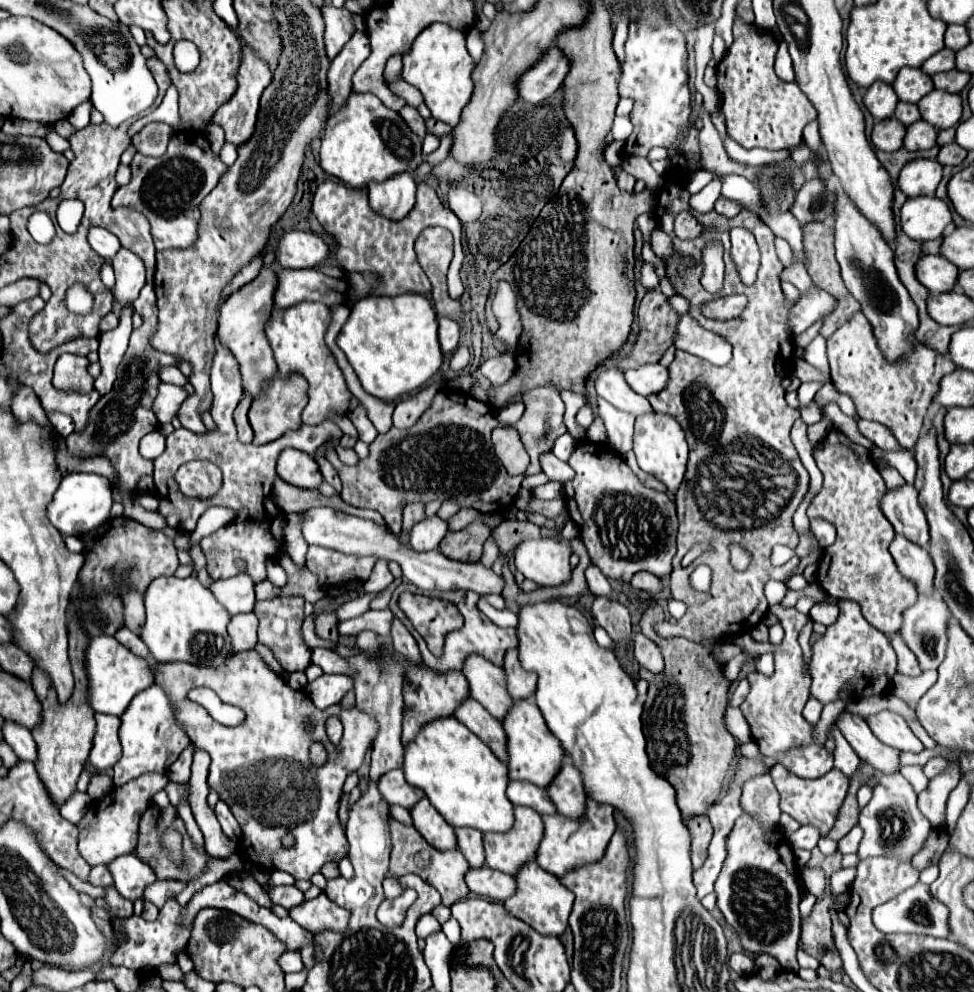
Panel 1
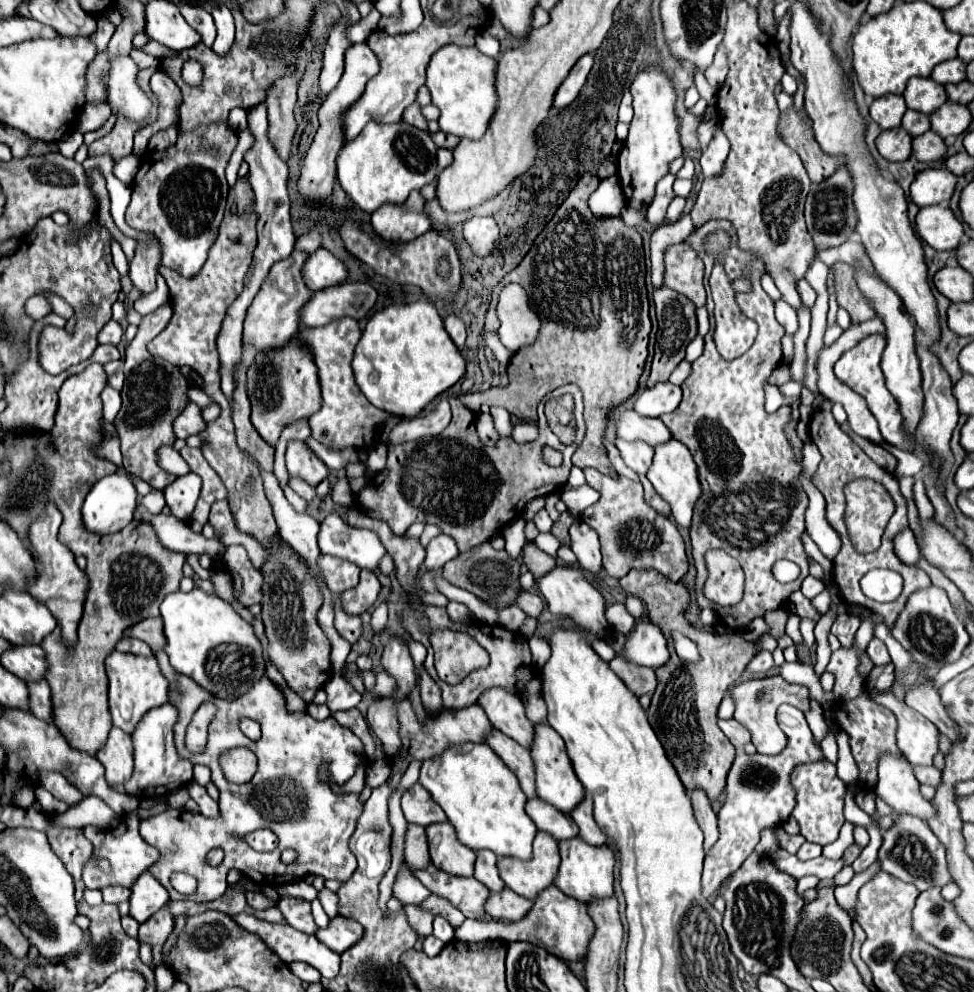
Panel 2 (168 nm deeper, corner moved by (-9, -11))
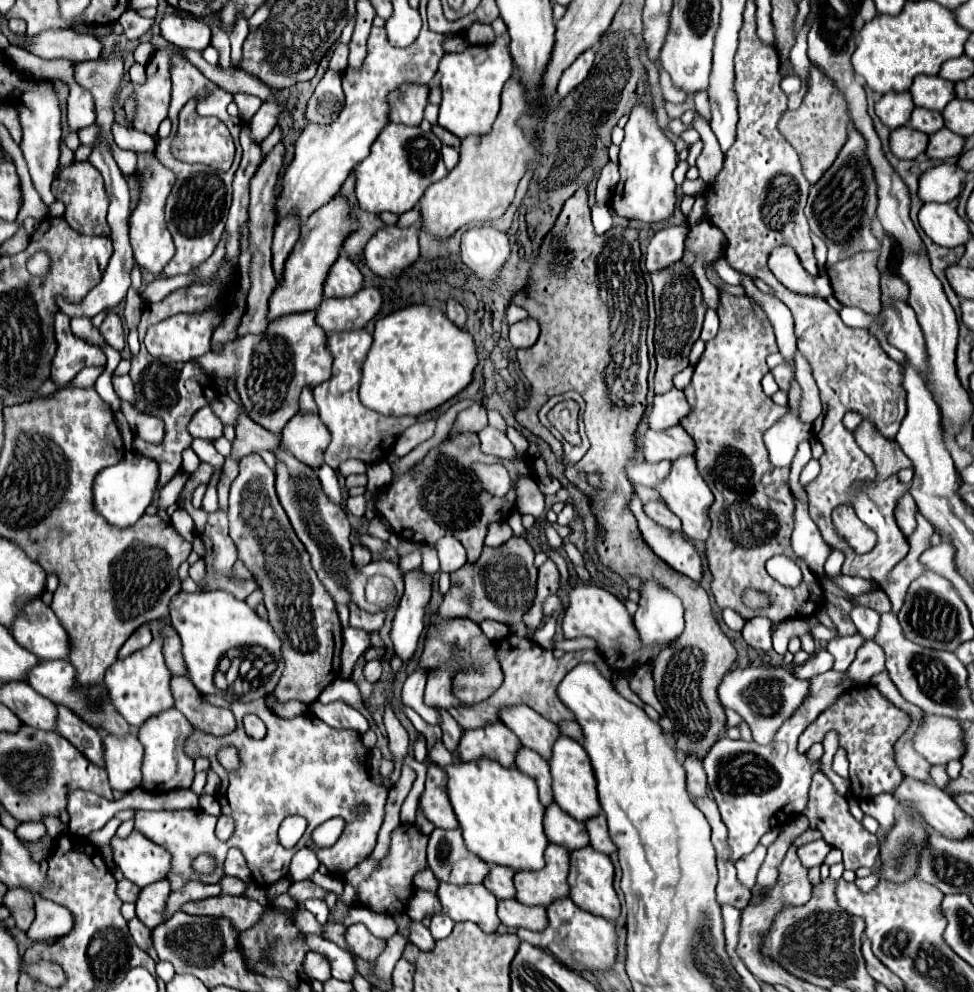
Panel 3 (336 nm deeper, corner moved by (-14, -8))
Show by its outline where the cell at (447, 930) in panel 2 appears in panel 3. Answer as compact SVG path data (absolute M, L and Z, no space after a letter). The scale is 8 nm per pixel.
M434 914L434 916L432 916L430 932L432 932L432 936L434 936L436 940L446 938L446 936L452 932L452 928L454 928L454 922L452 922L448 916L444 916L444 914Z

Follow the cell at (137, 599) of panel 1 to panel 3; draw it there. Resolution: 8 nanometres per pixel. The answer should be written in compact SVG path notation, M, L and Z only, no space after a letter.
M172 676L172 696L176 700L176 708L194 728L214 736L226 736L236 728L234 714L226 708L208 704L186 676Z

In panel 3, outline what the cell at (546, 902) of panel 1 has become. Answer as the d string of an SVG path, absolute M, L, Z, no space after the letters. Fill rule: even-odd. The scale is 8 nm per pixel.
M570 898L556 900L554 904L550 904L548 920L550 920L550 924L544 932L530 932L530 930L520 928L518 938L532 946L548 948L552 952L552 956L556 956L556 960L560 960L564 966L568 966L574 972L584 972L584 970L608 972L614 968L616 954L618 954L618 936L616 936L614 924L610 920L594 916L586 910L580 910L576 904L572 904ZM554 942L556 942L556 948L550 948Z

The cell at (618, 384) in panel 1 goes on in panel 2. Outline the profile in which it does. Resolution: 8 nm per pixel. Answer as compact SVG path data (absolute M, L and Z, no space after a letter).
M621 409L617 415L617 435L633 441L633 439L643 439L651 447L665 443L671 439L671 431L665 427L661 419L651 419L651 417L639 417L635 409Z

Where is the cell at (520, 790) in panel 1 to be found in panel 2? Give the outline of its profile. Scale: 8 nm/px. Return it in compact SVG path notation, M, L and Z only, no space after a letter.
M535 797L527 799L525 811L531 817L531 821L537 825L537 829L551 833L557 841L571 839L577 835L577 825L573 819L569 819L565 813L555 809L553 805L547 805L547 801Z

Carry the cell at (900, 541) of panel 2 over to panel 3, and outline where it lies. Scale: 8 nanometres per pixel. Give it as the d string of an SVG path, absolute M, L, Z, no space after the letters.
M906 492L900 496L900 504L896 506L896 524L904 532L904 536L910 536L916 530L916 502L912 500L912 494Z

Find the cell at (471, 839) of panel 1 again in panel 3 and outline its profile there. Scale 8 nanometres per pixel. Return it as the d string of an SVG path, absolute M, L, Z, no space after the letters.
M490 866L490 874L484 880L484 886L498 898L498 900L508 900L516 898L516 888L514 888L514 872L512 868L504 866Z

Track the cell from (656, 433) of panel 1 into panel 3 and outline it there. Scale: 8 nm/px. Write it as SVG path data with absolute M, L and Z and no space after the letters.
M694 456L678 458L678 460L672 464L670 476L668 476L664 482L660 482L656 490L658 490L660 496L664 498L666 506L682 520L682 530L684 530L686 538L706 542L708 536L710 536L710 518L708 518L708 510L710 510L710 506L712 506L712 502L714 502L714 496L712 496L710 488L706 486L706 482L702 480L702 476L698 474Z

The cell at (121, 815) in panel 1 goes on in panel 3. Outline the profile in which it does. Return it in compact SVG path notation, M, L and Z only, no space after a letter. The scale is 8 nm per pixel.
M132 832L128 838L112 838L114 862L128 880L144 888L158 880L164 880L170 872L172 856L166 848L160 848L140 832Z

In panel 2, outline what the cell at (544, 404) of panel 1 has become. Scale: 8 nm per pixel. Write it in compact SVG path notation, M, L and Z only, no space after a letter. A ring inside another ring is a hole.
M563 385L559 389L555 389L553 393L549 393L541 403L539 403L539 437L531 443L515 443L511 437L499 437L495 447L487 447L481 443L477 427L475 427L475 413L469 411L457 397L451 397L451 411L453 411L453 419L451 423L443 429L441 435L437 437L423 437L419 441L407 441L401 445L391 445L389 447L389 457L387 457L387 467L369 479L369 483L357 493L357 505L359 509L375 519L385 521L391 531L395 535L403 535L409 525L413 525L415 521L421 523L435 523L441 525L443 533L447 533L449 537L453 537L457 541L457 547L461 553L469 551L475 545L481 545L485 541L491 539L491 535L495 531L501 531L503 527L507 527L513 519L523 515L525 505L537 497L537 495L549 495L559 491L569 477L569 469L571 469L571 455L577 449L577 445L583 439L583 425L579 421L577 425L577 437L575 443L571 445L563 445L553 431L549 429L549 423L545 419L543 413L543 405L545 401L549 401L551 397L563 395L563 393L571 393L575 399L575 409L573 413L583 413L583 403L581 403L581 391L575 385ZM549 445L553 449L559 449L563 453L563 465L561 467L549 467L543 463L541 459L541 449Z

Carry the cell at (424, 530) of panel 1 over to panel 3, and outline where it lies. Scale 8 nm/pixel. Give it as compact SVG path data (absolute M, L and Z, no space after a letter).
M454 536L440 538L436 542L436 550L438 550L442 572L456 572L466 564L466 550L460 544L460 540L456 540Z

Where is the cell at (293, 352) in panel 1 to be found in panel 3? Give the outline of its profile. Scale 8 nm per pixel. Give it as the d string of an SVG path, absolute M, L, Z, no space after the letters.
M354 330L354 332L338 332L328 336L328 350L334 356L332 364L332 378L318 388L314 388L314 398L318 404L318 414L322 422L328 426L332 434L332 442L324 452L324 462L330 468L338 468L340 462L356 458L362 462L380 462L384 460L400 432L404 432L408 426L416 422L412 416L402 418L386 418L382 414L376 414L370 408L364 408L360 402L359 388L362 378L362 362L366 360L366 354L372 346L372 336L366 330Z

